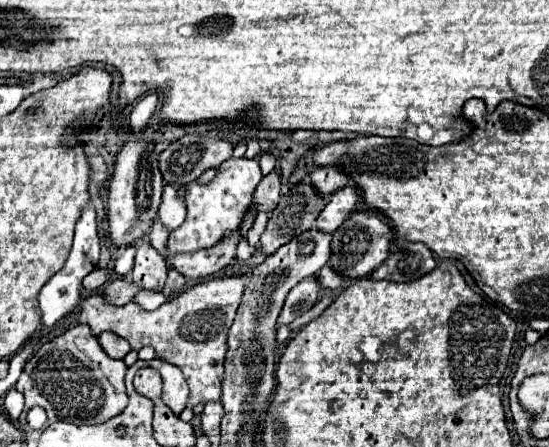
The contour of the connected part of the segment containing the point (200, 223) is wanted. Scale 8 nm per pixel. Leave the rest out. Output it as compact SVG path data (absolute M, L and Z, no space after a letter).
M229 159L217 167L217 177L203 185L203 183L189 183L187 185L187 219L185 223L169 235L167 249L169 253L183 253L183 251L195 251L205 249L211 245L217 245L233 233L245 215L245 209L253 201L253 191L263 179L259 161L257 159Z

